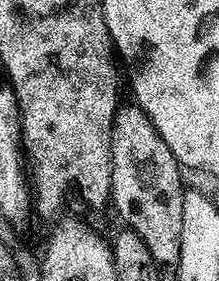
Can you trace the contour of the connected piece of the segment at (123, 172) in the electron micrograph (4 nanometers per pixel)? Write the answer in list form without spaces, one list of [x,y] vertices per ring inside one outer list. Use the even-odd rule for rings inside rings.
[[[134,104],[120,105],[115,113],[111,145],[113,176],[110,205],[115,205],[122,225],[137,232],[149,248],[155,262],[181,260],[181,228],[183,227],[183,174],[179,161],[169,152],[169,144],[161,140],[151,117]]]

